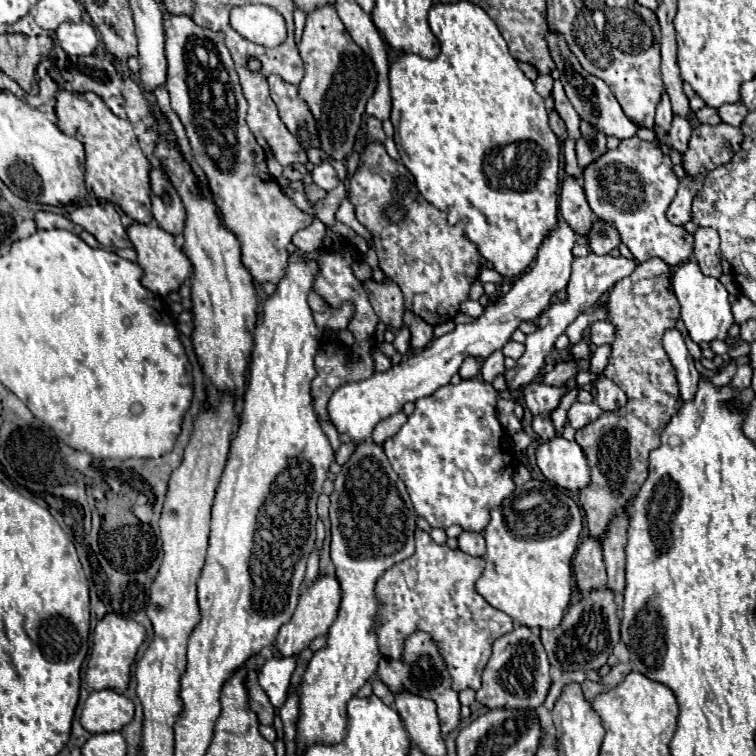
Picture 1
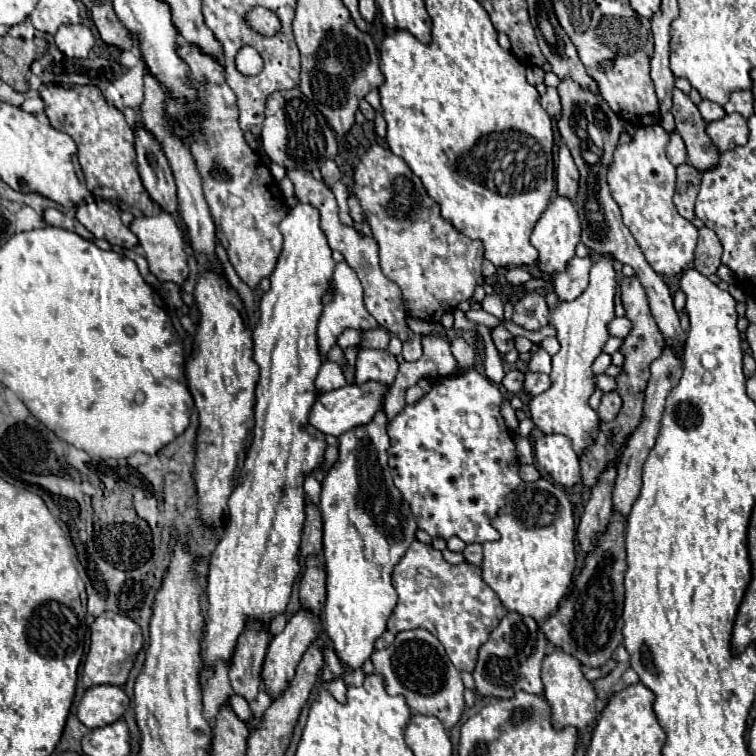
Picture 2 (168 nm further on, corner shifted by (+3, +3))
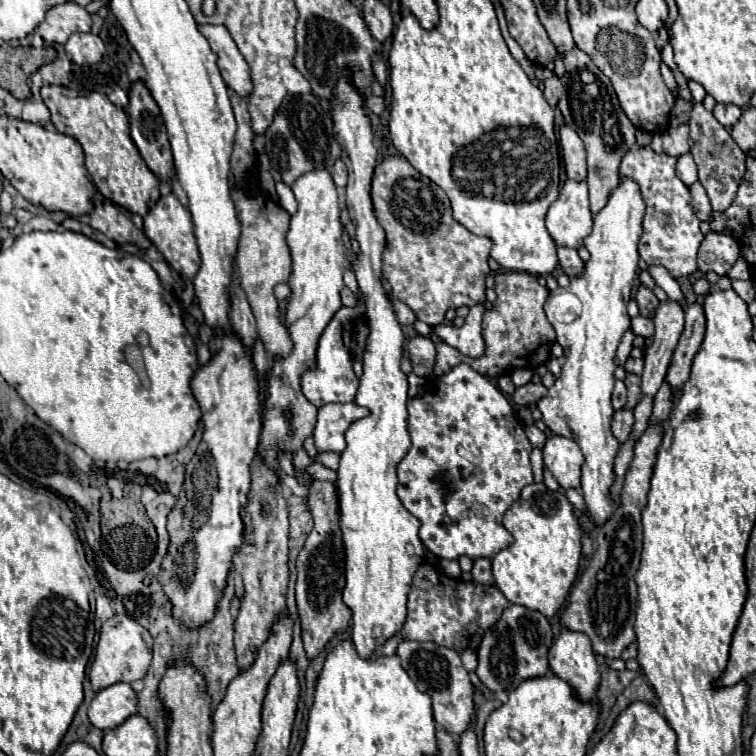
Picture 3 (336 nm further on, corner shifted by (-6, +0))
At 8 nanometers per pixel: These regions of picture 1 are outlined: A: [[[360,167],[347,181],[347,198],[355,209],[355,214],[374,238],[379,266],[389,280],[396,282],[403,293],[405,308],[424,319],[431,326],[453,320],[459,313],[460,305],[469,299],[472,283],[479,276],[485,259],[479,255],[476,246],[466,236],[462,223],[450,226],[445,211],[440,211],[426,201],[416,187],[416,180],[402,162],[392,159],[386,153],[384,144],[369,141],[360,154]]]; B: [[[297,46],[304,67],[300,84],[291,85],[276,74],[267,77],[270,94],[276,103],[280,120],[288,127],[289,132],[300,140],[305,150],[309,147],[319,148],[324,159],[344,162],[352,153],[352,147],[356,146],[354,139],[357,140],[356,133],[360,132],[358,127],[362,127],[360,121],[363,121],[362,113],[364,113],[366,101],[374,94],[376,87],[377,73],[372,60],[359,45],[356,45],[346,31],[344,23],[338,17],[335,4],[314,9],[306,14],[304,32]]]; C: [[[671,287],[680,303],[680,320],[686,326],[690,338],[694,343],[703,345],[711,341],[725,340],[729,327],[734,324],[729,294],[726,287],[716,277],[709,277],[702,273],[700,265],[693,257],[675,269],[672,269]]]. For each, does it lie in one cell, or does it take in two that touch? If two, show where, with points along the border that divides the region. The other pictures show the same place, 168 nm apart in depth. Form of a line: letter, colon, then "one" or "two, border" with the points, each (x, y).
A: one
B: two, border (298, 86), (297, 94), (307, 104), (315, 124), (319, 147)
C: one

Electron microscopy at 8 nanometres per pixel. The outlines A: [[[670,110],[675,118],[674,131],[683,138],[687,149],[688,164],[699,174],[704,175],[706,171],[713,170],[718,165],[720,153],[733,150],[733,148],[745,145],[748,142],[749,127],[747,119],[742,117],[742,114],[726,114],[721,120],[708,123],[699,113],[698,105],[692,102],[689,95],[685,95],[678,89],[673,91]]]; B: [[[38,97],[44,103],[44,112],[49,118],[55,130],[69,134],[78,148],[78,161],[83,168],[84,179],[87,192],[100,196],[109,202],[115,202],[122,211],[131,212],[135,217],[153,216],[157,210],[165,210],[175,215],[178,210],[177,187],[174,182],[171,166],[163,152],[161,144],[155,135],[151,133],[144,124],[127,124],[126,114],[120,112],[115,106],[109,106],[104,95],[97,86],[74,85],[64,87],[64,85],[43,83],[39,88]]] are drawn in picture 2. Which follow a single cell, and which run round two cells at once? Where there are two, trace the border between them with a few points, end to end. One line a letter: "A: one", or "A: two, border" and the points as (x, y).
A: two, border (708, 123), (706, 125), (706, 133), (720, 152)
B: two, border (133, 124), (136, 167), (142, 185), (157, 209)

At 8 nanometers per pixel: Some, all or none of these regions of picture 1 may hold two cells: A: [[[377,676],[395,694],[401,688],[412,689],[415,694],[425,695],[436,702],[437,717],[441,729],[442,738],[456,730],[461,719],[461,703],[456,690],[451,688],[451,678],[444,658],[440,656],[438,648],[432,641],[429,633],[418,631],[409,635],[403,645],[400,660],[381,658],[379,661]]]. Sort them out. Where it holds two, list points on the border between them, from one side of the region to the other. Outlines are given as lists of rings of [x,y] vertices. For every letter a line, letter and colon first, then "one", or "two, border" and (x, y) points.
A: one

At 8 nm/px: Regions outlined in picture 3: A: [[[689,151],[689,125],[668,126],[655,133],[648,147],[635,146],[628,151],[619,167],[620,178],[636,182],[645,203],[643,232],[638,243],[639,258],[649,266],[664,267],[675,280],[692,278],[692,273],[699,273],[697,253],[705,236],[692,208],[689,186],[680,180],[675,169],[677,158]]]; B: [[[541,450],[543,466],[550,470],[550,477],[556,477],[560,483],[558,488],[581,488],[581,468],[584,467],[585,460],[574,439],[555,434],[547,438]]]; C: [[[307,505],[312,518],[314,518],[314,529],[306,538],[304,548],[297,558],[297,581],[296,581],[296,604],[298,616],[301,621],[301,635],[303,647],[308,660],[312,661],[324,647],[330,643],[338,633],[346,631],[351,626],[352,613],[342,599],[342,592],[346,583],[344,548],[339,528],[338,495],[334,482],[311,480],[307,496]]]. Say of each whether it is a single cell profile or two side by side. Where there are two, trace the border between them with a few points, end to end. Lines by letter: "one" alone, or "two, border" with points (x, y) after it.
A: two, border (646, 147), (662, 152), (677, 157)
B: one
C: one

